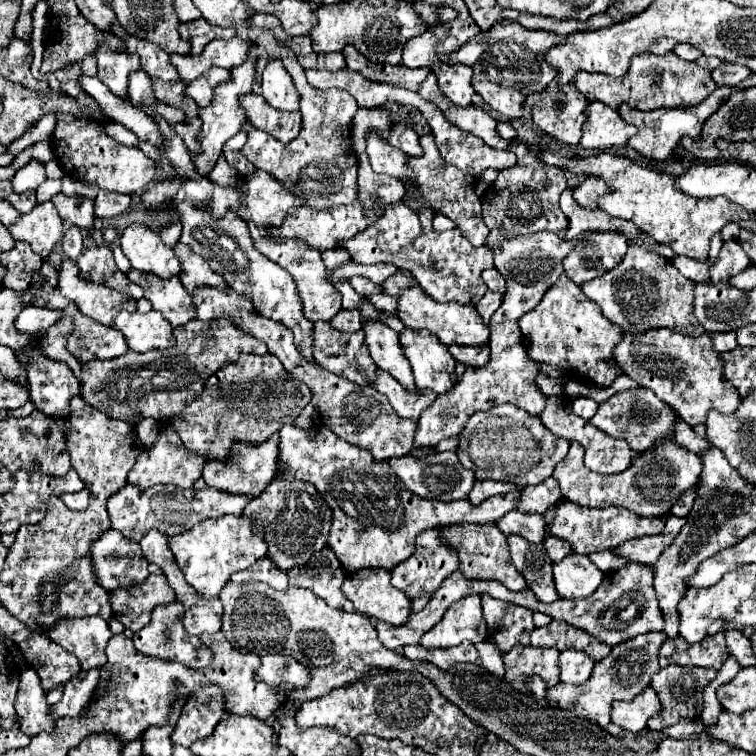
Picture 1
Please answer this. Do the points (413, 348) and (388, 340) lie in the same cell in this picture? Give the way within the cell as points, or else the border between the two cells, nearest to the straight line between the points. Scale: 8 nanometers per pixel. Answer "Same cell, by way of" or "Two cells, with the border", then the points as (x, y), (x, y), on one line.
Two cells, with the border (399, 334), (400, 343), (402, 344), (404, 350), (404, 355), (406, 355), (407, 360), (410, 362), (413, 371), (415, 386), (419, 390)

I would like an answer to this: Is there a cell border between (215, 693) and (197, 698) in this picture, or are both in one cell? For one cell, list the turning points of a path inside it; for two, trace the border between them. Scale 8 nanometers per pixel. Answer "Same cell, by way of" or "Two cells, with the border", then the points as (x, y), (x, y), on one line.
Same cell, by way of (206, 692)

